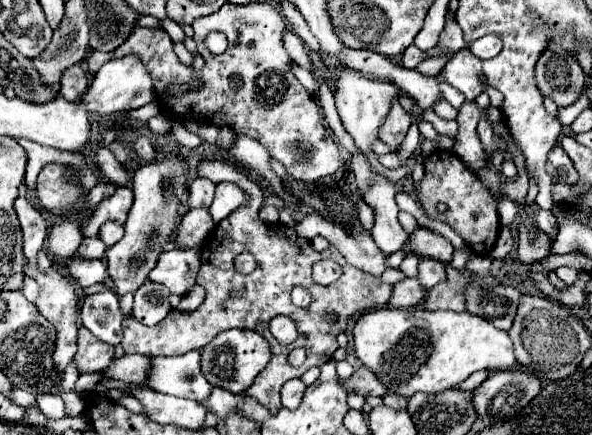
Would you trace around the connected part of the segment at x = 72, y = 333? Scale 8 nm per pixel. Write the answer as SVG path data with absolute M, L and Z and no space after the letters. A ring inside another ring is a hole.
M25 265L25 275L33 277L39 283L41 293L39 293L39 299L37 299L37 309L57 329L53 365L55 365L55 371L59 375L63 375L65 367L71 363L71 359L77 353L77 295L75 295L75 285L55 269L39 271L39 267L33 269L33 267Z

